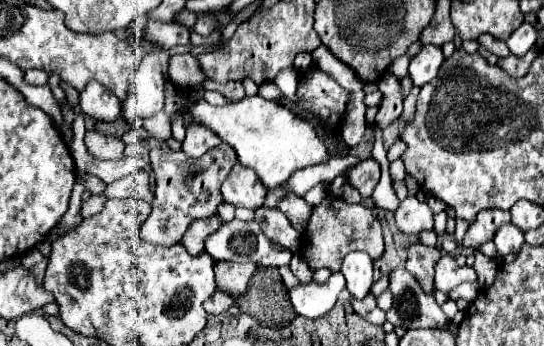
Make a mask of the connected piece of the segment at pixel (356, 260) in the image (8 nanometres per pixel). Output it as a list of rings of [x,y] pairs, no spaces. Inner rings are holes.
[[[353,251],[343,259],[341,273],[347,279],[347,289],[355,299],[363,299],[373,285],[373,259],[363,251]]]

